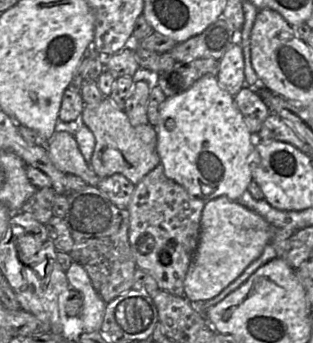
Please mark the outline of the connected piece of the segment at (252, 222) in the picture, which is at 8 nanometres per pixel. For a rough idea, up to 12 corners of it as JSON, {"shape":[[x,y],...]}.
{"shape":[[226,196],[206,201],[183,282],[217,296],[272,236],[261,215]]}

